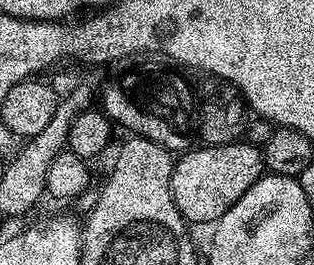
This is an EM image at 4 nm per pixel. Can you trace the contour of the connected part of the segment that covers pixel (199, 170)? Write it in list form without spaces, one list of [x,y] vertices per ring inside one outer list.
[[[245,141],[215,147],[202,145],[199,148],[199,151],[190,149],[177,156],[171,173],[172,197],[176,201],[179,215],[187,224],[213,225],[218,222],[220,216],[228,213],[228,209],[232,209],[232,205],[236,205],[236,201],[240,201],[240,197],[244,197],[244,193],[248,193],[248,189],[252,189],[252,185],[256,185],[258,179],[262,178],[262,152]]]

